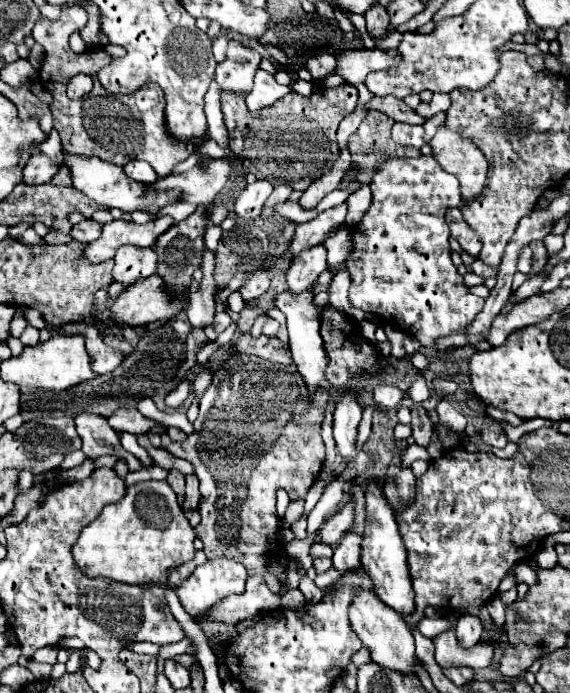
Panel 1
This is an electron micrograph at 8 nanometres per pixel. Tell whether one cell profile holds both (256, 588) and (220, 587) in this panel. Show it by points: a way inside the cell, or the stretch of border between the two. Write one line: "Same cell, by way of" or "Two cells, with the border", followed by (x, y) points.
Two cells, with the border (192, 617), (197, 617), (202, 611), (214, 606), (219, 600), (231, 594), (241, 593), (243, 588), (246, 587), (248, 576)

